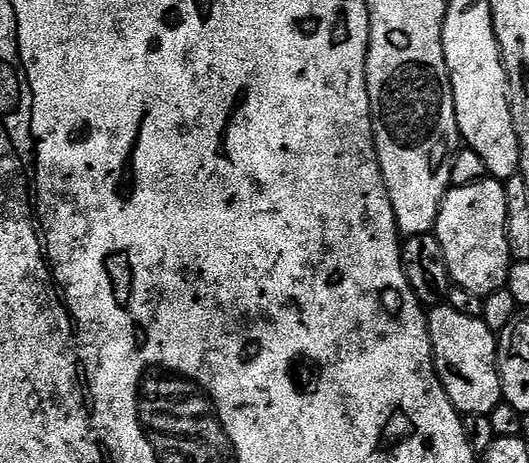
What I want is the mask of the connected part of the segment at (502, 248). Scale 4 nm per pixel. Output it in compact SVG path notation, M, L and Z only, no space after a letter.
M483 179L449 188L444 194L434 232L448 264L449 278L459 288L486 298L507 286L513 262L506 235L507 218L502 181Z

